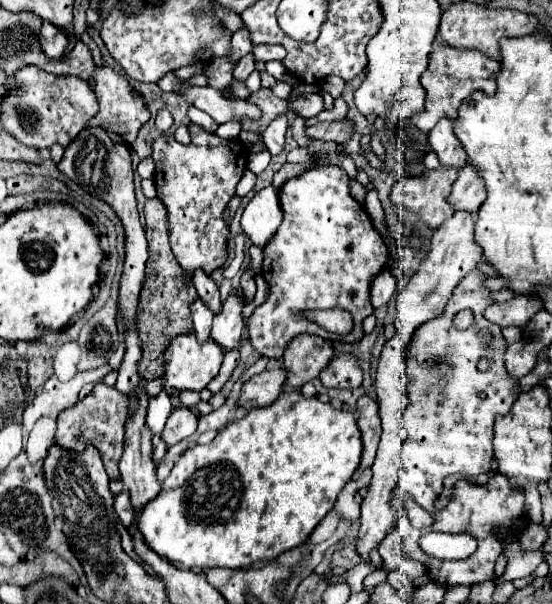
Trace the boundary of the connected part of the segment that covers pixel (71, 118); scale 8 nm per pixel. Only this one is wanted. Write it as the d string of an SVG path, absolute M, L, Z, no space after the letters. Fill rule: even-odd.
M37 65L21 67L21 71L15 73L15 79L21 83L21 89L3 99L5 105L1 123L7 133L29 147L43 149L55 143L67 147L87 127L89 119L95 117L99 111L95 93L83 79L53 75Z

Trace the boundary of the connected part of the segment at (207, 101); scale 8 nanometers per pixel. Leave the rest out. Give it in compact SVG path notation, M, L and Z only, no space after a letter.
M181 81L181 85L185 87L183 97L195 105L197 109L205 111L207 115L211 115L219 125L237 119L239 123L249 119L249 121L257 121L261 119L261 109L251 103L249 99L237 99L237 97L225 97L221 91L211 89L211 87L193 87L187 81Z

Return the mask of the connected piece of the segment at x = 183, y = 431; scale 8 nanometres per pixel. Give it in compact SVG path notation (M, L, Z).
M181 407L169 415L167 425L163 429L163 441L171 447L181 439L193 435L195 431L197 431L197 415L193 415L187 407Z

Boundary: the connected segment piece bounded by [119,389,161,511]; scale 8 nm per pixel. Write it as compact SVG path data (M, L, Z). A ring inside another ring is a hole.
M143 389L143 415L127 415L127 423L125 423L125 449L119 461L119 471L121 471L121 479L125 483L125 487L129 489L131 495L131 503L133 507L139 511L145 503L149 503L151 499L157 497L157 493L161 491L161 483L157 481L155 475L155 463L153 463L153 445L151 445L151 437L153 433L147 429L145 425L145 415L147 415L147 405L149 405L149 395Z

